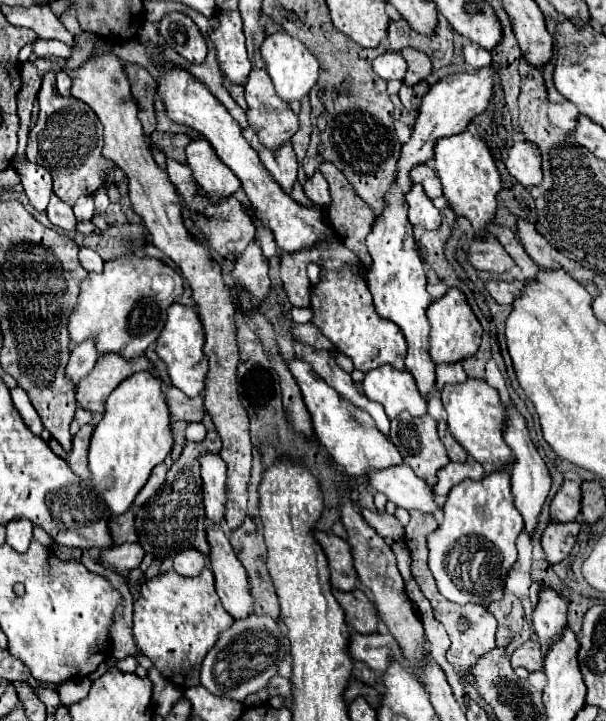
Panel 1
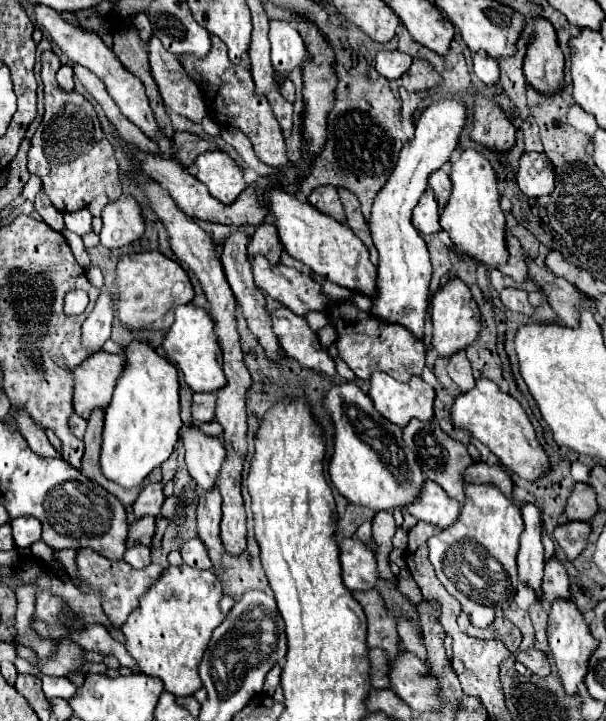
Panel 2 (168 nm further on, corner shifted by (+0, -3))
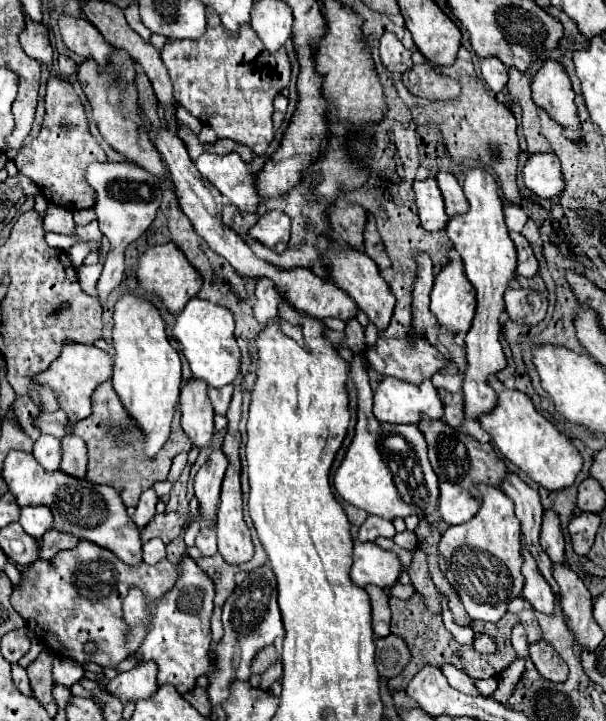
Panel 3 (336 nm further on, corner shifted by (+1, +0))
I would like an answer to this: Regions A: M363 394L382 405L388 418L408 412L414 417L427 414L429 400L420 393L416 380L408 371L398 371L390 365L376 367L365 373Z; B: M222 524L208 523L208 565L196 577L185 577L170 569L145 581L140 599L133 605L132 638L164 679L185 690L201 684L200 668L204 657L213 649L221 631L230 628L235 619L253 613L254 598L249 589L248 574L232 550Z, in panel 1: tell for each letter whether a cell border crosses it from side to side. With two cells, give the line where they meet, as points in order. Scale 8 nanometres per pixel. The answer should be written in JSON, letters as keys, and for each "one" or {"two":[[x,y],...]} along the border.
{"A":"one","B":{"two":[[208,565],[214,577],[214,589],[217,597],[223,608],[234,620]]}}

